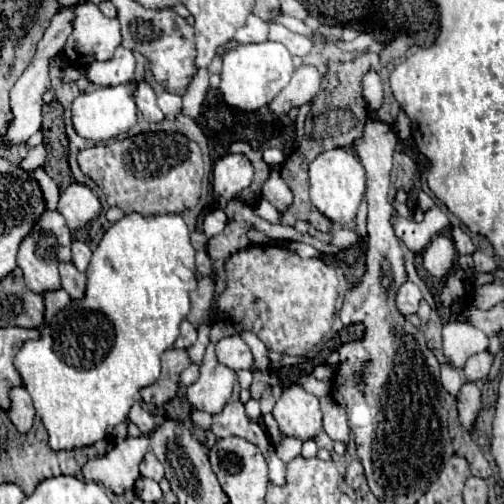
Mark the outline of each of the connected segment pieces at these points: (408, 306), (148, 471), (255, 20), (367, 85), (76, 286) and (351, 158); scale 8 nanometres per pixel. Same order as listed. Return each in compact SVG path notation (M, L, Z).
M407 281L407 283L401 287L401 291L397 293L397 307L399 307L399 311L401 311L403 315L413 315L413 313L417 313L421 301L423 301L423 295L421 295L419 287L417 287L415 283L411 283L411 281Z
M151 451L145 453L139 469L141 469L141 475L143 477L149 477L149 479L155 479L155 481L161 481L163 479L163 465L159 463L159 459Z
M249 15L247 25L245 25L245 27L241 27L241 29L235 33L233 41L235 41L237 45L263 43L263 41L267 39L267 29L269 29L269 25L267 25L265 21L261 21L261 19L259 19L259 17L255 17L255 15Z
M369 71L363 79L363 95L367 101L369 109L377 109L383 103L383 87L381 87L381 79L377 73Z
M59 263L59 275L61 275L61 287L73 299L81 299L85 295L85 273L77 271L73 263Z
M329 149L319 153L317 159L309 165L309 181L311 201L327 219L341 225L351 223L355 219L359 201L365 193L365 169L351 149Z

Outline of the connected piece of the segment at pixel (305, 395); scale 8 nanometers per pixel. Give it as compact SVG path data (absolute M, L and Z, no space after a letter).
M291 385L283 391L273 407L273 417L285 437L307 441L321 431L319 399L301 385Z

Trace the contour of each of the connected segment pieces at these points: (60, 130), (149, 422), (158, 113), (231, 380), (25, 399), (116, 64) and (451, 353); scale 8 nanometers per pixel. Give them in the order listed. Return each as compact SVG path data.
M51 101L43 105L43 143L47 147L45 173L55 179L55 183L65 189L73 181L71 169L67 165L67 135L63 123L63 107L59 101Z
M135 403L135 405L131 407L131 411L129 411L129 421L133 421L133 423L141 429L143 435L149 435L149 433L153 433L153 431L157 429L155 417L151 417L151 413L147 413L139 403Z
M139 81L135 91L133 91L133 97L135 97L135 103L137 103L137 109L149 119L149 121L161 121L163 119L163 111L159 109L157 105L157 99L155 99L155 91L153 87L147 83L147 81Z
M209 343L201 363L201 375L193 385L187 387L187 399L193 409L201 409L211 415L221 413L231 399L235 381L237 373L217 361L213 345Z
M13 387L9 391L9 399L11 399L11 407L9 407L9 419L13 421L13 425L17 427L17 431L27 433L33 425L33 417L35 417L35 409L33 409L33 401L29 397L29 393L25 391L25 387Z
M121 45L117 55L111 61L105 61L105 87L131 83L135 79L133 77L133 63L135 63L133 51Z
M447 323L443 327L443 353L453 367L463 367L477 351L485 351L489 339L477 339L477 329L467 323Z

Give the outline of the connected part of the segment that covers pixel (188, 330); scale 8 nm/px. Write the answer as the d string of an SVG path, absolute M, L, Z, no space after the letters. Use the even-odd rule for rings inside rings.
M183 321L181 323L181 333L175 341L175 349L189 349L197 339L197 329L189 323L189 321Z

